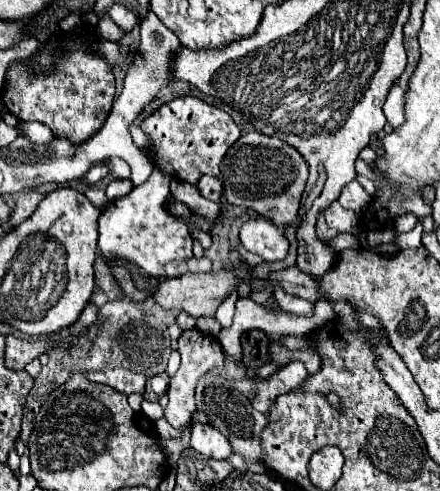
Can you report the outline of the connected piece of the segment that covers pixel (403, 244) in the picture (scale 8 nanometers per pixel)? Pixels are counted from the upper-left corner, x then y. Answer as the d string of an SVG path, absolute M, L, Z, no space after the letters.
M417 224L411 232L397 234L395 244L397 244L399 248L421 248L421 246L423 246L421 236L423 236L423 226L421 226L421 224Z

